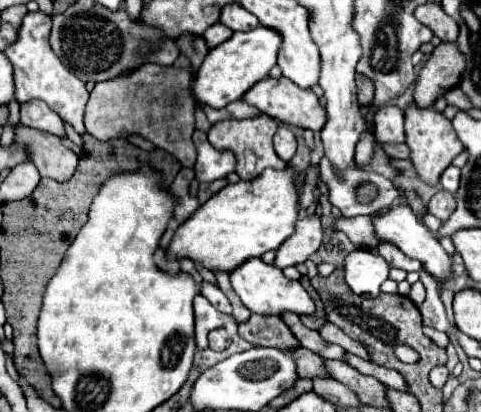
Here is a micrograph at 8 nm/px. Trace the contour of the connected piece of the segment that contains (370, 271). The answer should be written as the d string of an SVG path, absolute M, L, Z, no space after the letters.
M354 250L346 256L344 262L346 284L354 294L364 298L376 298L380 286L388 280L390 266L376 250Z

